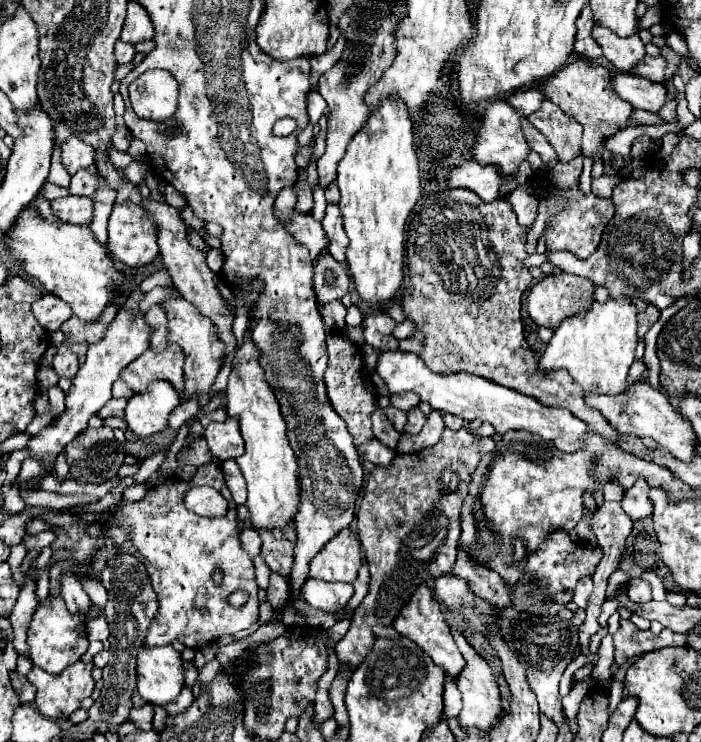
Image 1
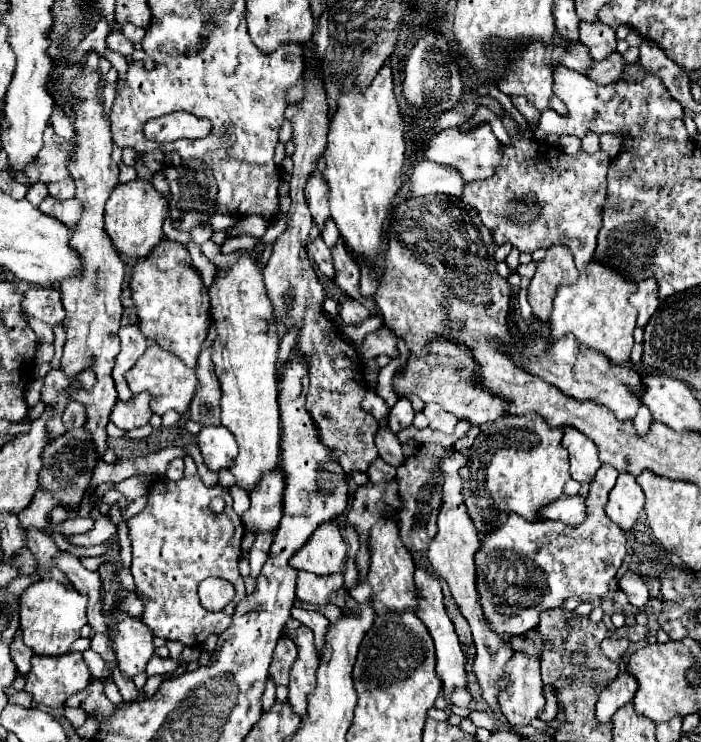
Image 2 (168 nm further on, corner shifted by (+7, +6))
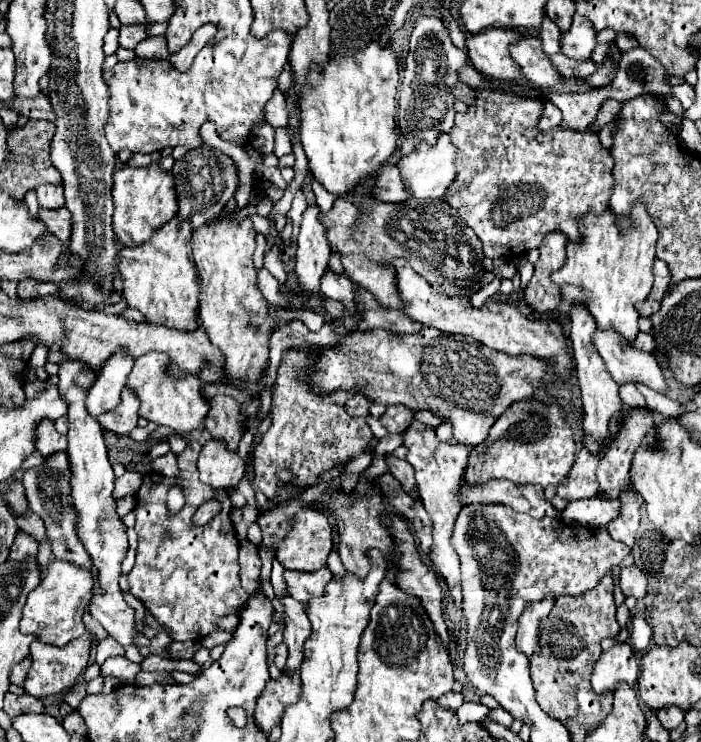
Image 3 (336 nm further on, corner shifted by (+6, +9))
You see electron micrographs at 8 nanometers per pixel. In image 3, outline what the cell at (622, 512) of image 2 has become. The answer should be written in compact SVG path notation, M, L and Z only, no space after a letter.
M628 489L626 495L620 495L620 503L620 515L608 525L608 533L614 541L622 541L624 545L632 547L640 523L640 499L634 489Z

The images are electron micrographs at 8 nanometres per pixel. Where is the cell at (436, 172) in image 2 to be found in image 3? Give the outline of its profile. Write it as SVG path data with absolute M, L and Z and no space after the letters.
M384 165L376 177L376 185L372 195L386 203L398 203L408 199L408 195L402 189L402 177L394 165Z

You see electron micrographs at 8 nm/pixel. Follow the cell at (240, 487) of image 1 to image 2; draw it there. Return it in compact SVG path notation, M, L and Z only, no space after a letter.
M231 486L231 488L229 488L229 494L231 494L231 498L233 498L233 508L235 508L235 512L241 516L241 514L245 512L245 508L249 506L249 494L247 494L243 488L239 488L239 486Z

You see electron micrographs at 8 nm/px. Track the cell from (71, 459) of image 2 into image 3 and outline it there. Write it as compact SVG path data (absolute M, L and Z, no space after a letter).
M66 453L52 455L38 469L28 469L22 477L22 483L26 489L28 507L34 513L38 513L46 525L46 533L48 539L52 541L54 557L84 565L94 575L94 567L90 567L90 559L86 559L86 549L82 547L82 543L78 543L78 535L74 535L74 507L70 507L70 465Z

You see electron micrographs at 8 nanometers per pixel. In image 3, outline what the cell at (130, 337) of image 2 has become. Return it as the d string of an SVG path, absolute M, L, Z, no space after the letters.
M114 355L114 359L108 359L102 367L98 381L86 395L86 411L92 417L98 417L100 413L110 411L118 405L120 391L126 387L126 379L132 371L134 359L126 355Z

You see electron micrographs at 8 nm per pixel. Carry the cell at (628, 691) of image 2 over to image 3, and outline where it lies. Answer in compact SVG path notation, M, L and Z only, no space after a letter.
M620 643L620 645L614 645L612 649L604 651L600 657L598 657L598 663L594 665L594 671L592 671L592 687L596 693L604 693L604 691L614 691L616 683L628 683L628 685L634 685L638 681L638 661L636 661L636 653L632 649L632 645L628 643Z

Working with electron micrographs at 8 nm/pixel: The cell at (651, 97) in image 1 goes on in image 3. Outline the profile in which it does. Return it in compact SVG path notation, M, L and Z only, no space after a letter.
M544 15L542 19L542 25L538 29L538 37L542 41L542 49L546 51L546 55L554 55L554 53L560 53L558 51L558 39L560 39L560 29L556 27L556 23Z

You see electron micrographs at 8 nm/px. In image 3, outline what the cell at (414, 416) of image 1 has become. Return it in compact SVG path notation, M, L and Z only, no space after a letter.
M386 407L380 423L388 429L388 433L402 433L406 431L406 423L410 423L410 417L414 417L414 411L410 411L408 407Z

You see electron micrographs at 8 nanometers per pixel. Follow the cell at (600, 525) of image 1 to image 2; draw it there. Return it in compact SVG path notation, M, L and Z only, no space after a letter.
M581 494L561 496L557 502L549 504L545 510L541 510L541 516L565 522L569 526L579 526L587 518L585 498Z

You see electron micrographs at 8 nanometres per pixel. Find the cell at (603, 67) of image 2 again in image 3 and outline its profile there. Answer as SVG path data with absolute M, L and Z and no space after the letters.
M556 53L556 55L550 55L550 61L552 61L554 69L560 73L560 77L564 77L564 79L570 79L570 77L586 77L586 75L590 75L590 73L596 71L596 67L594 67L594 63L590 59L578 63L574 59L566 59L564 55Z

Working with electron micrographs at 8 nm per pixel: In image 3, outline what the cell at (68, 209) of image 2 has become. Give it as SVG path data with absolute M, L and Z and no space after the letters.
M64 207L58 211L40 211L40 219L44 221L46 229L56 235L62 243L68 243L70 239L70 231L72 231L72 217L70 211L66 211Z

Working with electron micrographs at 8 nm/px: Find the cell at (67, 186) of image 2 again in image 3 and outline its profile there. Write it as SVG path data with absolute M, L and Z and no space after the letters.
M42 185L36 189L38 193L38 205L40 209L58 209L64 207L64 199L62 199L62 185L54 187L54 185Z

